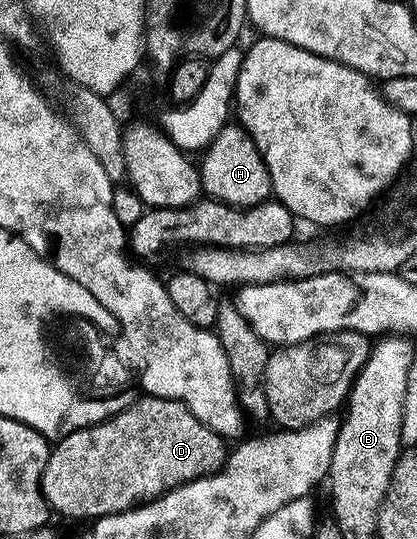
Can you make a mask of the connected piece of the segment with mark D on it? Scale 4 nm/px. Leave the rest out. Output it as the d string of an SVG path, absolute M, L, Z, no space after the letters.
M155 396L135 399L134 405L124 409L119 416L105 420L91 428L68 434L53 445L48 470L42 479L42 493L51 509L70 520L96 521L105 516L131 512L144 504L151 504L172 490L191 484L205 476L213 476L226 467L228 444L188 410L178 400L161 400Z

